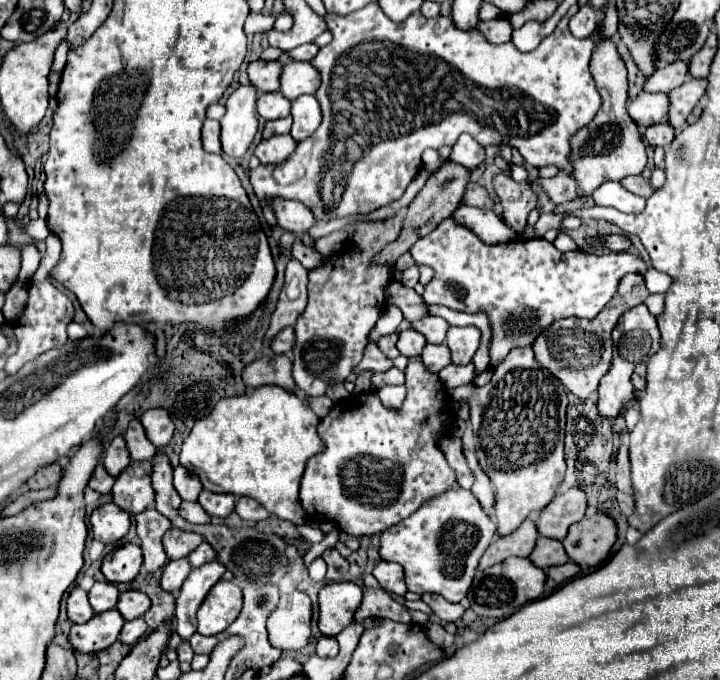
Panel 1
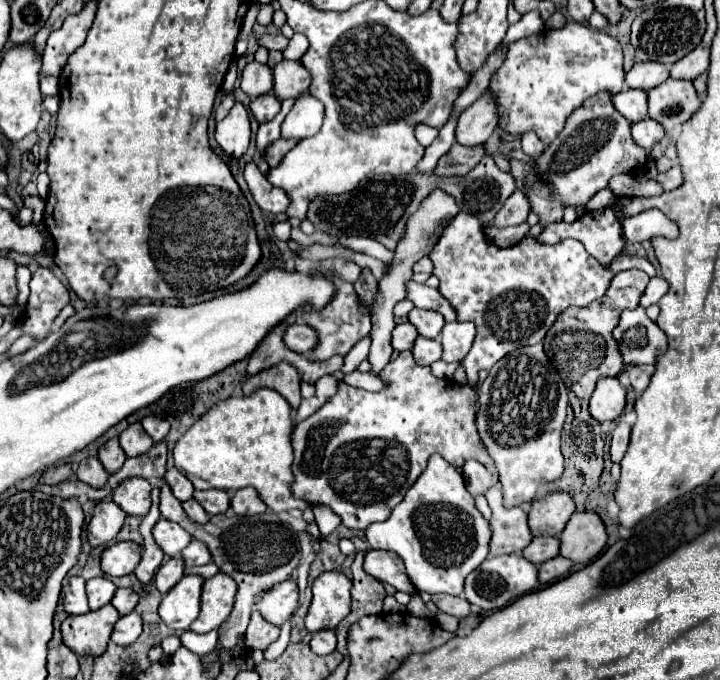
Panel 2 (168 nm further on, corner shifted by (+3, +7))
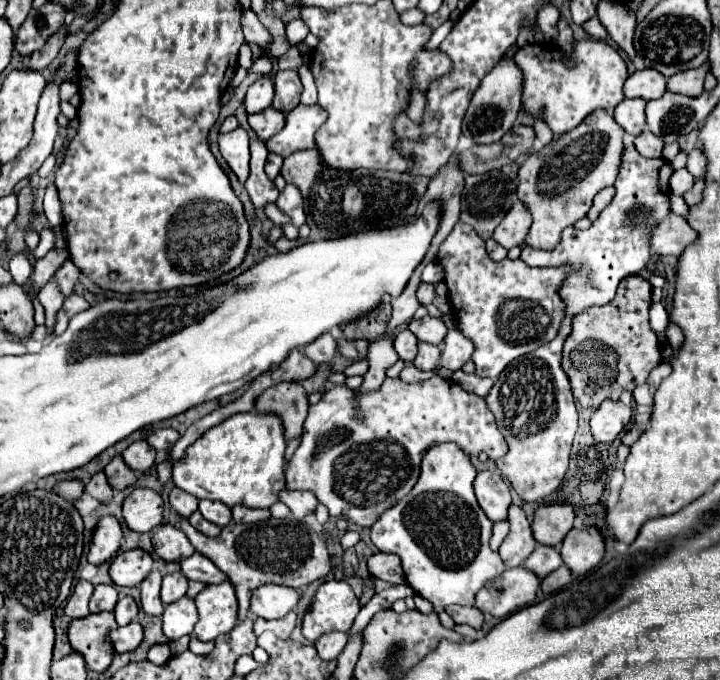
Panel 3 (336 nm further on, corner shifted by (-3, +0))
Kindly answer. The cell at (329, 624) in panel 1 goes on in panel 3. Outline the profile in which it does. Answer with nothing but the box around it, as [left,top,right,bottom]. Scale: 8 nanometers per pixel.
[302,580,360,644]

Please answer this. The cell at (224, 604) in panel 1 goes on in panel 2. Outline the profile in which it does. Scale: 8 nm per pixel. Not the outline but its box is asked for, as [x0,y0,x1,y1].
[190,571,236,633]

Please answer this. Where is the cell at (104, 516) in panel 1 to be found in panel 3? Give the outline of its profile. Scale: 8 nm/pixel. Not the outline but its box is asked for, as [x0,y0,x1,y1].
[88,516,124,566]

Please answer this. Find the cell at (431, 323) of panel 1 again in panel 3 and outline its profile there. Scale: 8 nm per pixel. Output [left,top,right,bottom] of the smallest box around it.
[410,316,448,344]

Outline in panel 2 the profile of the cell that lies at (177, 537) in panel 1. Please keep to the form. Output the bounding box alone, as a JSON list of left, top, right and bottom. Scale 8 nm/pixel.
[152,519,192,557]

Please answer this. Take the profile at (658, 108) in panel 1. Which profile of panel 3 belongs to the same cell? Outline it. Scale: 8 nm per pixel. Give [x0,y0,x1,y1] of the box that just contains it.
[614,98,646,136]

